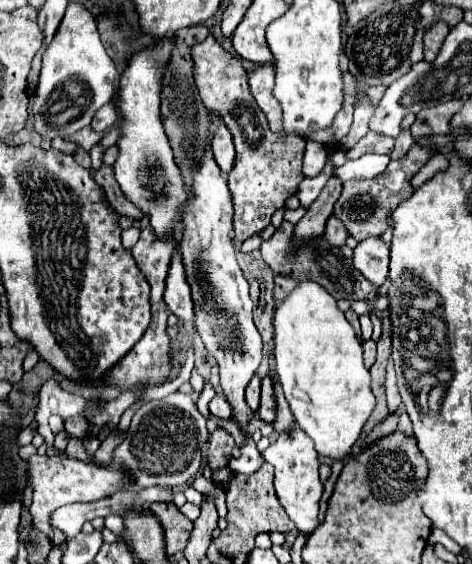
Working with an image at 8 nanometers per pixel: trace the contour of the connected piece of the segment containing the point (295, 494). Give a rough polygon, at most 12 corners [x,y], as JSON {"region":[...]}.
{"region":[[296,423],[262,451],[280,505],[302,533],[318,527],[322,481]]}

